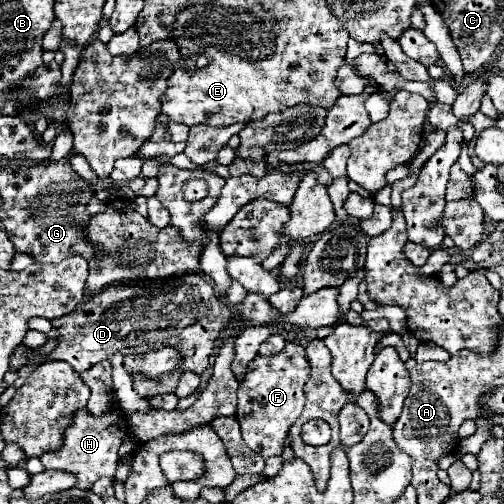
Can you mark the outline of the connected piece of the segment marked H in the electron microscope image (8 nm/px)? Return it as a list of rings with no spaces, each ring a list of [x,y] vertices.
[[[113,408],[111,412],[103,416],[91,416],[87,410],[79,410],[73,416],[73,424],[65,432],[65,444],[57,452],[45,452],[41,456],[41,462],[45,468],[59,468],[65,472],[73,472],[77,476],[77,486],[81,490],[89,490],[93,482],[101,476],[115,476],[117,468],[117,448],[127,434],[127,418],[121,410]]]

